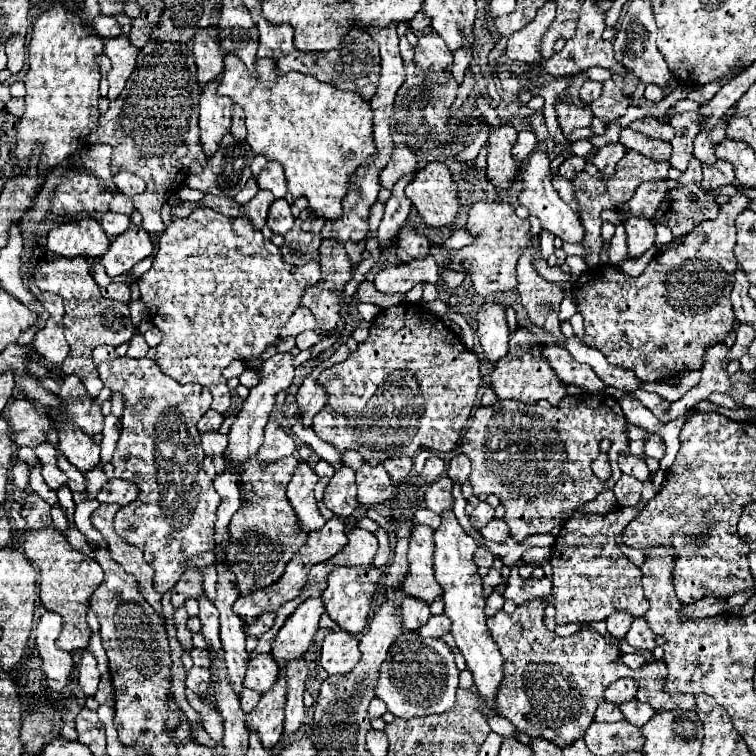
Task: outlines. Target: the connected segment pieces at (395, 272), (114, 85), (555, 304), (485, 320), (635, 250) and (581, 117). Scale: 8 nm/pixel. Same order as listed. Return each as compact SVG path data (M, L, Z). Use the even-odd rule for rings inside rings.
M430 254L426 260L414 260L414 264L384 268L376 274L374 284L384 294L406 294L416 284L436 284L438 278L440 270Z
M120 34L116 38L110 38L104 46L104 54L112 62L112 70L108 74L108 84L110 84L110 94L108 98L114 100L122 92L126 80L130 78L134 66L136 66L136 56L138 50L130 44L126 34Z
M526 250L518 262L518 294L526 308L532 324L548 330L554 338L560 338L560 302L564 300L565 289L558 283L548 282L532 266L532 254ZM550 288L550 290L548 290Z
M486 302L478 310L478 336L480 346L486 352L488 360L494 364L508 352L510 330L506 322L506 306L498 302Z
M630 216L624 222L626 230L626 244L628 244L628 258L640 258L648 248L654 246L656 230L650 220L640 220L636 216Z
M564 102L556 104L556 114L558 114L558 122L560 122L560 128L562 128L564 136L568 136L576 128L590 126L590 122L594 118L590 108L582 108L582 106L574 106L574 104L564 104Z

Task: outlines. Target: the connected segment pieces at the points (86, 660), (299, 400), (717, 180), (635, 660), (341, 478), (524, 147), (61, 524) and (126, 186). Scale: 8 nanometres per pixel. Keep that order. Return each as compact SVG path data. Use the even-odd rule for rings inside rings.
M84 652L82 656L82 662L78 666L78 680L80 680L80 688L84 690L84 694L94 696L98 682L100 682L100 674L98 674L98 662L92 652Z
M308 376L304 380L304 384L300 386L298 390L298 396L296 396L296 404L304 410L302 414L302 424L304 426L310 426L312 424L312 418L322 410L322 406L326 404L326 390L312 378Z
M716 160L712 166L702 164L702 170L704 170L704 178L702 178L702 188L704 190L714 190L722 184L732 184L736 180L734 168L726 160Z
M624 654L622 658L624 658L622 662L624 662L628 668L642 668L642 666L648 664L648 662L654 662L654 660L648 660L648 658L642 656L642 654Z
M344 466L340 468L324 492L324 504L336 516L350 516L358 508L356 500L356 484L354 484L354 470Z
M522 130L522 132L518 132L518 140L516 140L514 148L512 148L512 154L516 156L516 160L524 162L530 156L530 152L534 150L536 144L538 144L536 134L530 132L530 130Z
M54 506L52 508L52 520L56 524L56 530L66 534L68 532L68 522L66 522L66 516L64 516L64 510L60 506Z
M118 172L118 174L112 176L112 182L118 188L118 192L122 192L122 194L126 194L130 198L136 196L136 194L142 194L144 188L146 188L144 182L132 172Z

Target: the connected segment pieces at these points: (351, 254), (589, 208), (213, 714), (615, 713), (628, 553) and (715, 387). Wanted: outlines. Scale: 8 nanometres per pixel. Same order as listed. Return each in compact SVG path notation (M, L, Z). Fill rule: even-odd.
M346 242L346 252L348 252L348 258L352 262L352 272L358 268L360 260L362 260L362 252L366 250L364 244L354 244L354 242Z
M626 152L626 156L616 164L616 172L608 180L604 180L600 176L590 176L586 172L580 172L572 180L572 190L574 190L576 202L578 202L578 214L580 214L580 220L584 224L584 230L586 230L582 246L588 250L588 256L584 260L590 268L594 264L598 264L598 254L600 254L602 244L604 244L600 238L600 226L602 226L600 212L602 210L618 210L622 204L626 204L634 196L640 182L668 180L668 170L670 170L668 164L658 164L654 160L646 160L644 156L638 156L638 152Z
M186 690L186 698L188 698L190 706L200 714L200 724L208 732L208 736L214 742L220 742L222 740L222 724L224 724L220 712L210 702L206 702L198 694L194 694L192 690Z
M602 702L596 710L596 720L598 722L618 722L622 720L622 712L620 712L620 706L618 704L612 704L612 702Z
M618 536L618 538L616 538L616 544L620 546L620 550L624 552L624 556L626 556L632 564L636 564L636 566L640 566L640 564L642 564L642 560L644 560L642 552L640 552L640 550L632 550L632 548L628 548L628 546L622 542L622 536Z
M716 342L716 344L710 344L706 348L706 354L704 354L704 366L702 366L702 380L696 388L688 390L678 402L672 402L670 408L666 410L666 414L660 418L662 424L670 422L670 420L676 420L678 416L686 414L686 410L694 408L698 402L706 400L712 392L728 392L730 388L730 376L726 372L726 352L728 352L728 346L724 342Z

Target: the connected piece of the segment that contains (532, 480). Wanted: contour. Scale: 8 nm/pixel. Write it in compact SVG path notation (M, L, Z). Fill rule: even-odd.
M604 392L566 396L558 408L548 404L546 400L534 404L522 404L518 400L498 400L492 406L478 406L472 418L472 426L462 432L460 452L466 454L472 462L468 482L474 488L474 496L498 496L506 510L504 522L510 528L510 538L514 538L516 542L524 542L528 536L552 532L556 526L562 526L570 516L574 516L574 512L580 512L580 508L586 502L594 500L600 492L614 488L614 484L622 476L618 468L618 456L628 452L626 418L618 400ZM602 440L610 440L608 456L612 476L606 482L600 482L590 468L600 454Z

